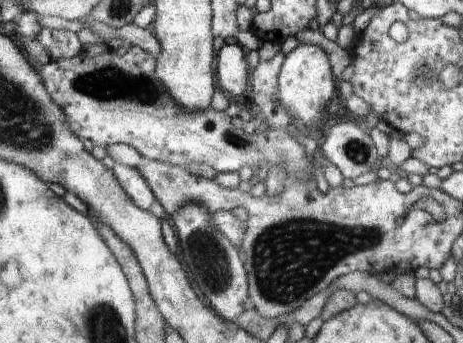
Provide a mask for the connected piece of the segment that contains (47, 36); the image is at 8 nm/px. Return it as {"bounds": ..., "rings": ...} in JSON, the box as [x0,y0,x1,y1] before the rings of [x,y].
{"bounds":[35,28,82,60],"rings":[[[42,28],[35,37],[51,57],[51,60],[75,57],[82,52],[77,33],[63,29]]]}

